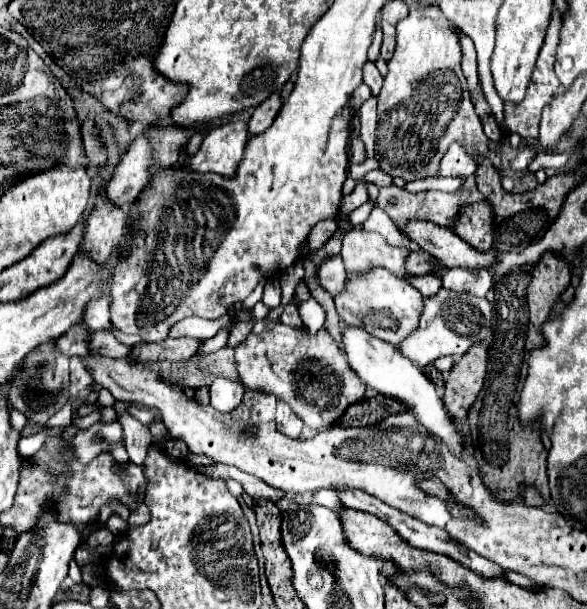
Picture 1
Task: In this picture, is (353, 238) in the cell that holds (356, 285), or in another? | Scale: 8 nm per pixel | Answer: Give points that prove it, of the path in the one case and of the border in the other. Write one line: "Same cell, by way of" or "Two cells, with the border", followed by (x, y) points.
Two cells, with the border (346, 273), (360, 275), (374, 267), (385, 267), (388, 271), (393, 272), (396, 277), (409, 279)

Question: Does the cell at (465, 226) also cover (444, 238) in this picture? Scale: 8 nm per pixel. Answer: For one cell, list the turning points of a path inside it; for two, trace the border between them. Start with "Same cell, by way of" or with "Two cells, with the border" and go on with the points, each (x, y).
Two cells, with the border (449, 227), (451, 232), (454, 232), (461, 240), (470, 244), (471, 248), (476, 248), (479, 252), (488, 252), (492, 249)

